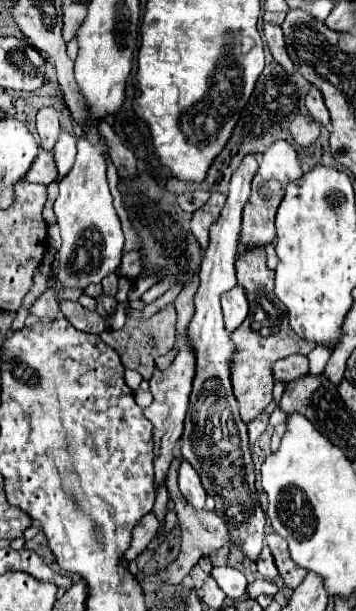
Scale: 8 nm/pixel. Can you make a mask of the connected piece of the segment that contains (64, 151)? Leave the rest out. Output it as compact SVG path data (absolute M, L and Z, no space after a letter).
M68 132L60 134L60 140L54 148L54 162L58 168L58 180L60 182L74 166L74 158L76 158L76 138Z

